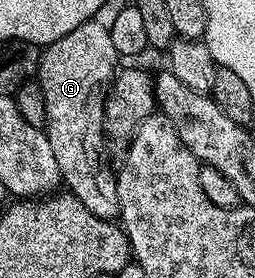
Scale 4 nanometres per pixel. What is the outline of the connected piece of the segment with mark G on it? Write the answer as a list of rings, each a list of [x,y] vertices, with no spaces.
[[[91,20],[80,24],[80,28],[72,28],[68,36],[60,36],[50,46],[41,51],[38,60],[36,81],[44,96],[44,112],[46,123],[44,129],[52,153],[56,156],[56,164],[60,166],[65,189],[101,218],[111,220],[118,218],[118,180],[113,169],[102,163],[102,140],[104,141],[103,99],[104,88],[114,81],[115,73],[120,66],[120,55],[112,44],[109,25],[102,20]]]

